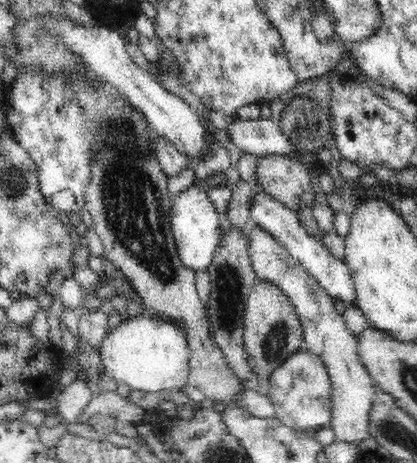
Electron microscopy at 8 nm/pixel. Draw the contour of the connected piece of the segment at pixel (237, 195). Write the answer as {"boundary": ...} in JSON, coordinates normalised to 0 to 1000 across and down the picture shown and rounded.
{"boundary":[[[609,382],[609,387],[578,387],[556,406],[554,441],[535,473],[578,490],[590,503],[600,503],[616,488],[604,473],[600,451],[614,438],[616,425],[633,415],[631,404]]]}

